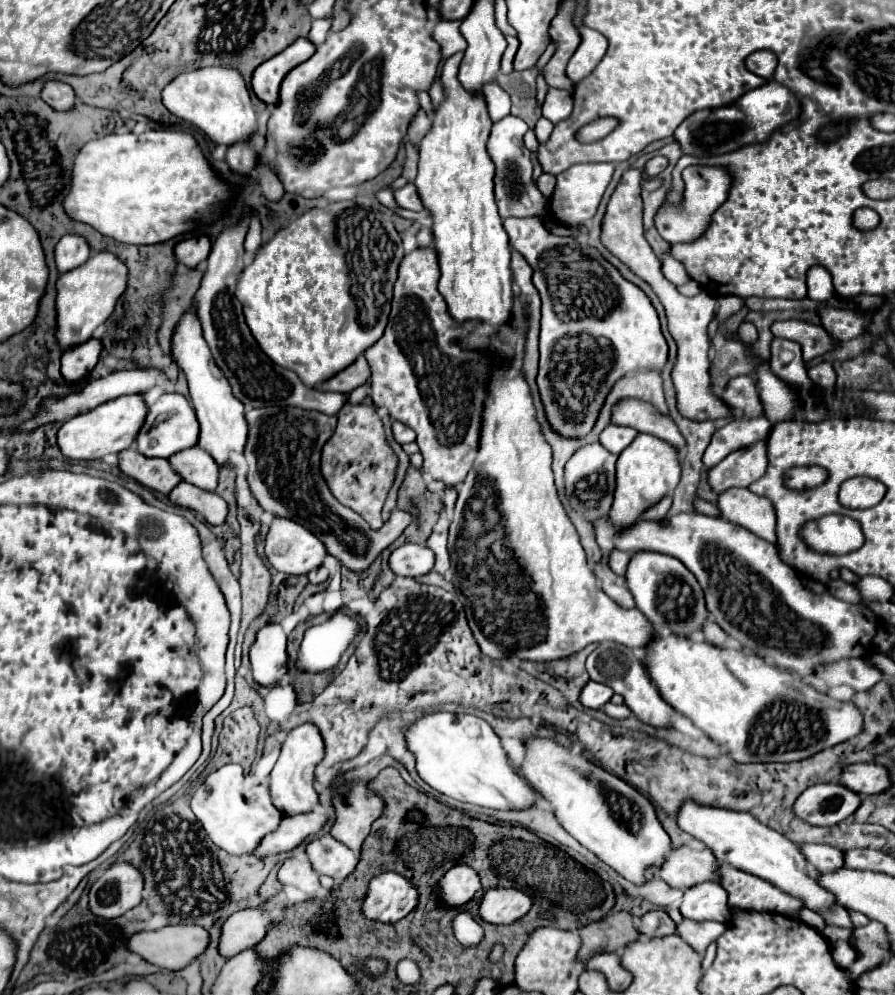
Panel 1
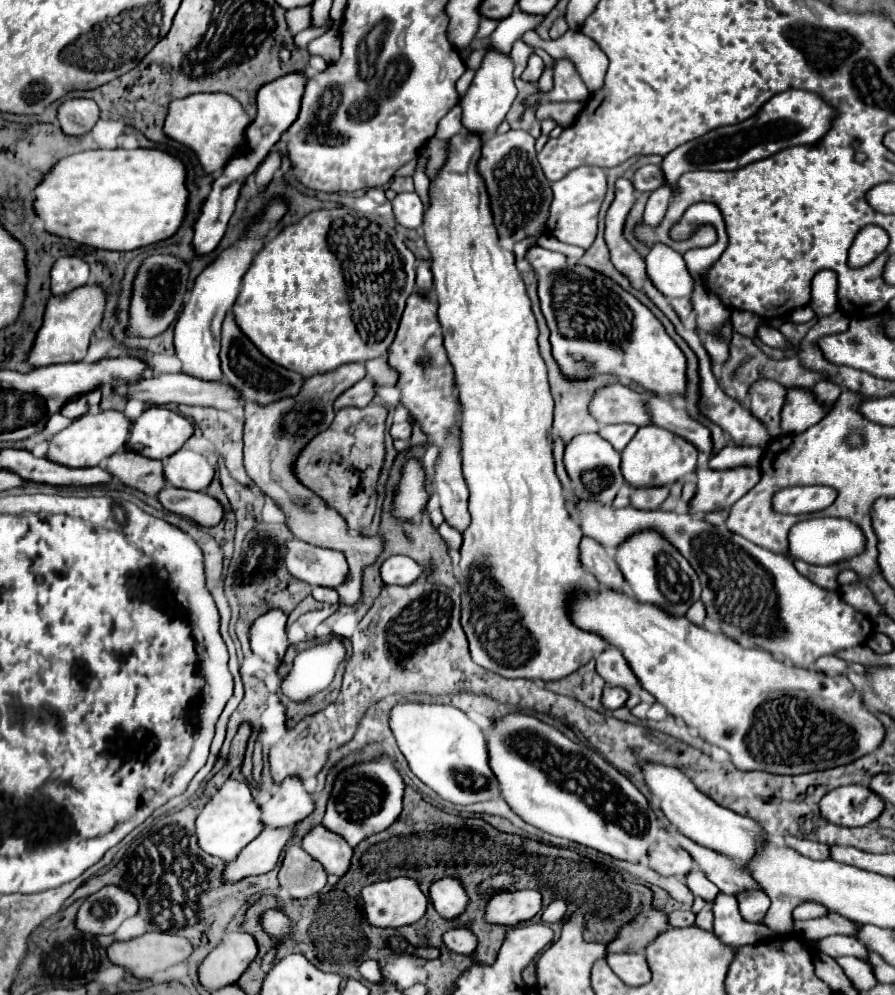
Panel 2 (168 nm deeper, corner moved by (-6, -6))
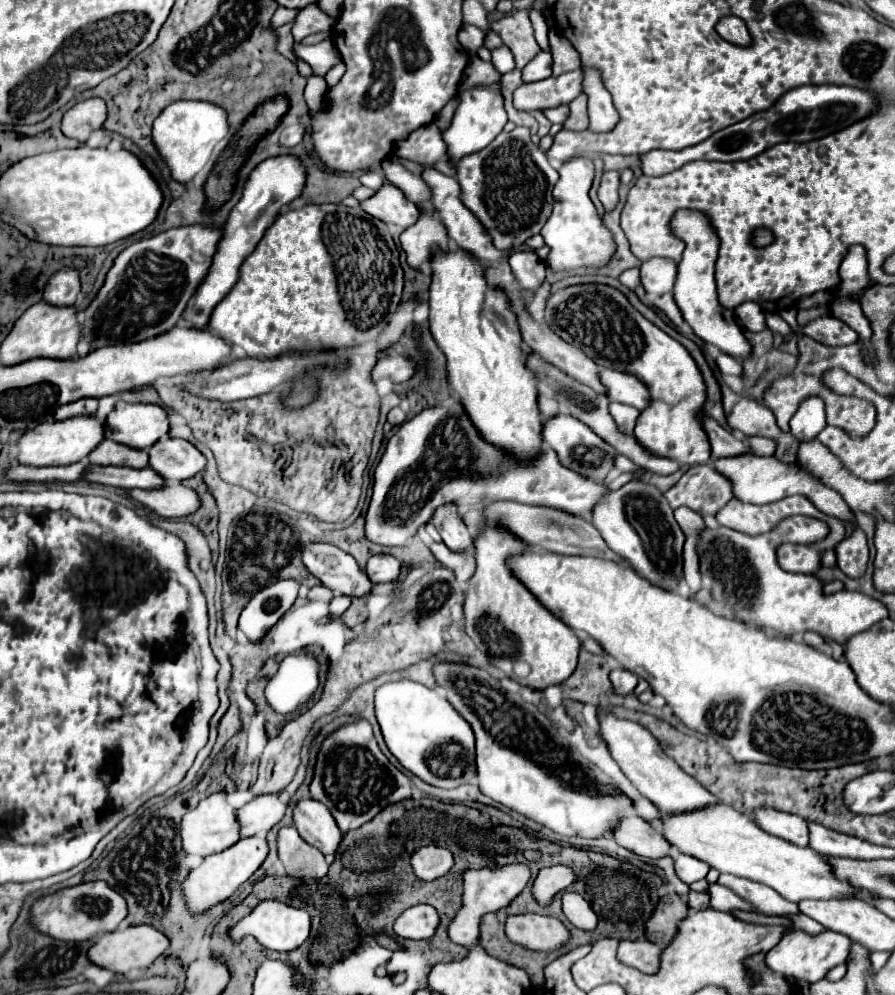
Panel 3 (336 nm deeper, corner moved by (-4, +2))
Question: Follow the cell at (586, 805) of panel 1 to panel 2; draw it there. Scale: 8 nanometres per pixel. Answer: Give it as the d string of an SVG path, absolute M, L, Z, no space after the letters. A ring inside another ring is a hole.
M512 712L496 718L492 724L492 732L486 736L486 744L490 768L498 778L502 798L506 800L510 810L518 814L526 824L546 834L578 842L582 846L628 862L640 862L656 844L660 824L646 798L626 776L622 776L612 764L608 764L596 750L588 748L586 744L572 742L558 728L526 712Z

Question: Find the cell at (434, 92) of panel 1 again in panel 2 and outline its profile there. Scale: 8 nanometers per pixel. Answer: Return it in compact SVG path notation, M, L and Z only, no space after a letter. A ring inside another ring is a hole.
M466 70L466 72L459 78L458 82L456 83L456 90L460 99L466 93L470 84L472 83L476 73L475 71L476 70Z

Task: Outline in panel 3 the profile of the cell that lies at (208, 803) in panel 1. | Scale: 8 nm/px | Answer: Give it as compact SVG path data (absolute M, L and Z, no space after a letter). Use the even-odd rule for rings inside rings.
M224 790L210 794L204 798L192 812L188 812L182 820L182 848L188 854L198 856L210 856L218 854L224 848L234 846L240 840L240 824L236 818L236 810L226 802L228 794Z

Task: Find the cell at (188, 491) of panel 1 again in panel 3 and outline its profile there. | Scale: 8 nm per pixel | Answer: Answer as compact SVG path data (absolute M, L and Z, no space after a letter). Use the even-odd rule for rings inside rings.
M164 484L154 490L130 490L130 496L164 518L182 518L198 512L202 500L184 484Z

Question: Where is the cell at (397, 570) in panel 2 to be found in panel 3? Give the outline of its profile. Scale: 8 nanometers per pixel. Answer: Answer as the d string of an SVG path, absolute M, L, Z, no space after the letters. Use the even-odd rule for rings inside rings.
M376 554L368 560L366 574L372 582L394 582L402 572L402 562L392 554Z

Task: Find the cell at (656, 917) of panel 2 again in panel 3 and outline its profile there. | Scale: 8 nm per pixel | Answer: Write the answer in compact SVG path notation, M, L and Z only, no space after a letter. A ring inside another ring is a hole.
M678 894L662 896L658 906L654 908L652 916L646 920L644 938L650 942L660 940L660 944L666 944L676 934L676 926L686 916L686 912L688 912L688 908L678 898Z

